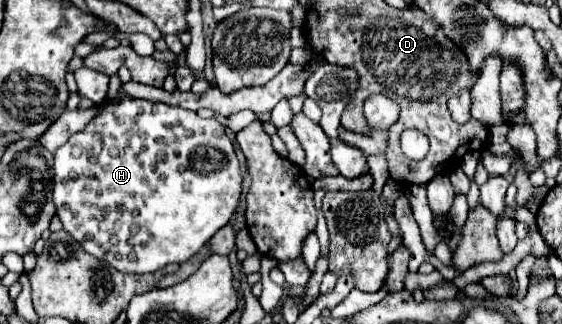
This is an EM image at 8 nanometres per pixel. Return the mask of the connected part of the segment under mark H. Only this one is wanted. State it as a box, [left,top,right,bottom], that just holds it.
[52,98,242,274]

